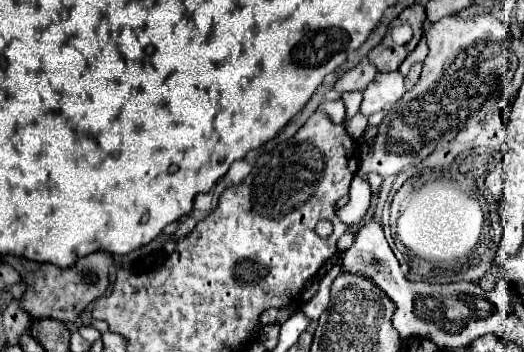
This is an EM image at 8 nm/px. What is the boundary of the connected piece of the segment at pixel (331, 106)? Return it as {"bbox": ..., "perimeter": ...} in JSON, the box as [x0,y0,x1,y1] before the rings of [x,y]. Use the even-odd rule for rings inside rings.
{"bbox":[320,99,344,123],"perimeter":[[[338,99],[338,101],[324,101],[324,103],[320,103],[320,109],[322,109],[334,123],[342,123],[342,121],[344,121],[344,103],[342,103],[342,99]]]}

